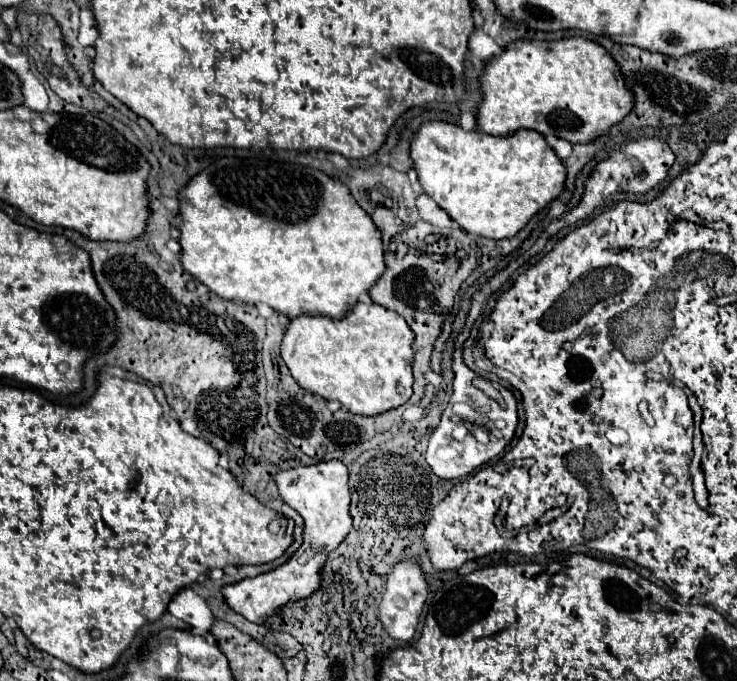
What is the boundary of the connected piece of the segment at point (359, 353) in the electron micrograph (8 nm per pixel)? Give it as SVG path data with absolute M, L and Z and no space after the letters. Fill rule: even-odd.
M357 303L343 319L295 317L289 321L281 359L295 381L309 393L341 401L351 413L379 415L409 401L413 389L413 331L395 311L377 303Z

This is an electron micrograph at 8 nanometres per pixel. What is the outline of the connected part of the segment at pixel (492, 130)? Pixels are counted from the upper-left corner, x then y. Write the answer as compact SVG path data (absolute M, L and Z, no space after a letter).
M581 35L559 41L513 41L499 57L493 57L481 73L481 103L477 107L477 127L489 135L511 135L517 129L533 129L541 135L555 135L571 143L589 143L611 125L619 123L631 109L631 93L615 69L611 55L595 41Z

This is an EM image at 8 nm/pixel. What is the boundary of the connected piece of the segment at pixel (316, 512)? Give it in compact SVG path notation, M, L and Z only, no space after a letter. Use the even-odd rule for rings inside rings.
M337 459L321 461L315 465L307 465L307 467L285 469L275 475L279 495L305 521L303 543L293 553L293 557L287 563L279 565L277 569L261 573L251 579L243 579L239 583L225 585L221 589L221 593L225 597L225 603L233 611L243 615L251 623L261 625L261 623L265 623L265 617L275 613L275 609L279 605L285 605L285 601L295 601L299 597L307 597L319 587L319 583L321 583L319 571L321 571L327 555L347 537L347 533L351 529L351 515L349 515L351 495L349 495L347 479L349 479L347 467Z

